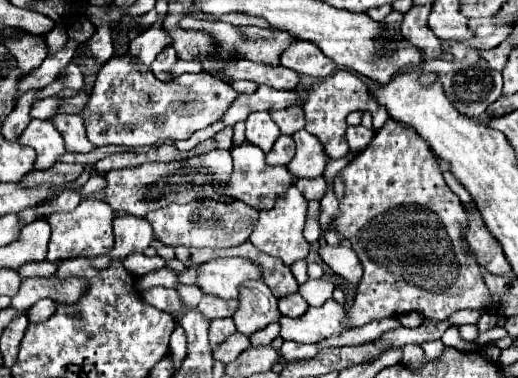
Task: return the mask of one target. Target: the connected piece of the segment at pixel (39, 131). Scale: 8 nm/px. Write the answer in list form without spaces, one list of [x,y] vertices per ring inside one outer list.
[[[30,119],[26,131],[18,137],[18,143],[36,149],[36,169],[48,169],[64,153],[64,139],[48,119]]]

